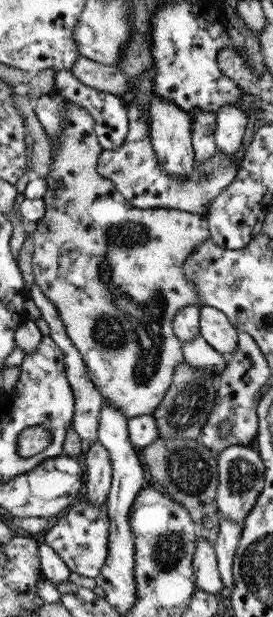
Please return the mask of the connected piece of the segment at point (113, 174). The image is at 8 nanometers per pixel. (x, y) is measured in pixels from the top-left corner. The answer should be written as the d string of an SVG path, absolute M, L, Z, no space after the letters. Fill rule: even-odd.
M128 100L129 130L124 143L117 150L104 150L98 159L98 172L119 187L132 202L132 207L152 209L156 207L180 208L207 217L210 202L233 182L240 165L240 158L228 157L219 149L204 163L195 162L195 169L187 177L174 177L164 171L155 155L149 136L149 120L137 102Z

